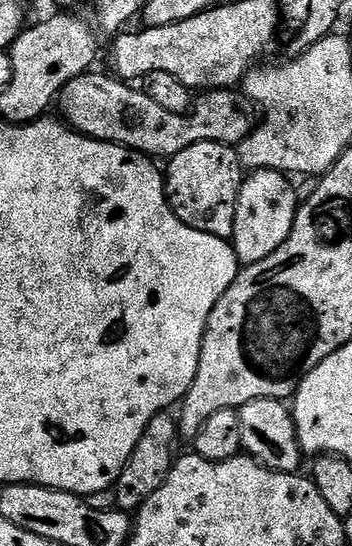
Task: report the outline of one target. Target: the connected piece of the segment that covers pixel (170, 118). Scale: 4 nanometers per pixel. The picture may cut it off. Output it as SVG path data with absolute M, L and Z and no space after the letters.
M89 71L70 80L58 96L58 106L67 126L90 139L130 147L154 159L169 159L200 141L237 146L252 134L256 126L247 100L235 90L222 88L205 92L193 100L190 112L178 114L161 108L139 88L109 74L96 72Z

